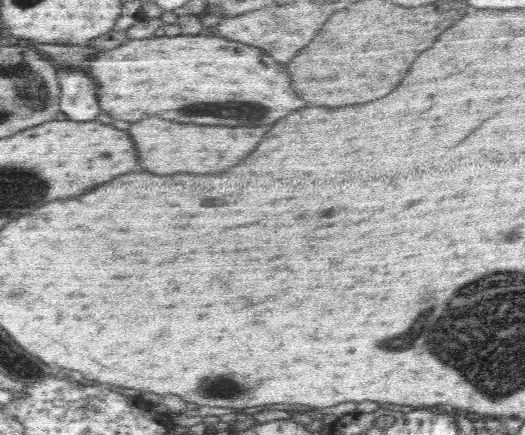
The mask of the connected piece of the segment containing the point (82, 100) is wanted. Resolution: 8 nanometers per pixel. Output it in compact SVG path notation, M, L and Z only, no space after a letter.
M60 70L60 108L68 116L68 120L90 122L100 114L96 102L96 82L90 80L80 70Z

